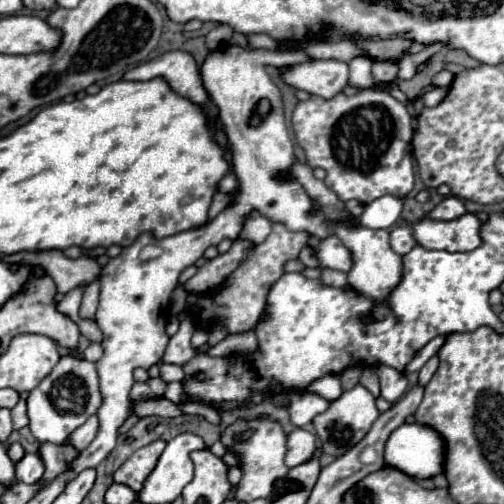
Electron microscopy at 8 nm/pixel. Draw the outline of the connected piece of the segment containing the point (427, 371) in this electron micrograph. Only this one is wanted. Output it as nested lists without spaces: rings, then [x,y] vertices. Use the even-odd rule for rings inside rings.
[[[431,357],[419,371],[419,385],[427,385],[429,379],[433,377],[433,373],[437,371],[437,365],[439,365],[439,359],[437,357]]]

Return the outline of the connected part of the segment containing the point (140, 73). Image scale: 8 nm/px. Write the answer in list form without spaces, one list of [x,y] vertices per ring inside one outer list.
[[[171,51],[153,61],[147,61],[147,63],[141,63],[141,65],[129,69],[123,75],[123,79],[147,81],[153,77],[163,77],[173,87],[173,91],[177,91],[183,97],[189,97],[195,103],[205,105],[211,111],[211,115],[217,117],[217,107],[213,105],[207,91],[203,89],[203,83],[201,83],[201,77],[197,75],[197,71],[199,71],[199,67],[189,53]]]

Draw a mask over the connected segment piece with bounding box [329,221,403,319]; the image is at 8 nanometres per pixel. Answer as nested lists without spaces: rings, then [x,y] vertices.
[[[331,223],[335,225],[335,235],[351,249],[353,253],[353,269],[347,273],[349,277],[349,285],[365,295],[373,299],[373,317],[377,319],[385,319],[391,313],[389,307],[389,295],[393,293],[393,289],[401,283],[403,279],[403,267],[401,267],[401,257],[391,249],[389,245],[389,231],[387,229],[367,229],[363,225],[349,225],[349,223]]]

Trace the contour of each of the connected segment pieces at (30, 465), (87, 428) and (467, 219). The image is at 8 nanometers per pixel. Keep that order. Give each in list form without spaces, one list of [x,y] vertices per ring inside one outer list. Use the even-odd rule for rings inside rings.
[[[25,453],[25,457],[15,463],[15,471],[17,471],[17,479],[19,481],[35,483],[43,475],[41,459],[35,453]]]
[[[91,417],[91,419],[85,421],[85,425],[81,425],[77,431],[73,431],[73,435],[69,435],[67,443],[73,443],[81,451],[81,449],[85,449],[93,441],[97,431],[99,431],[99,423],[97,423],[95,417]]]
[[[465,213],[453,221],[423,219],[413,225],[415,239],[423,249],[467,253],[481,247],[483,223],[475,213]]]

